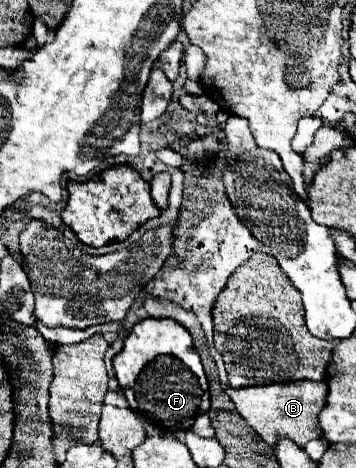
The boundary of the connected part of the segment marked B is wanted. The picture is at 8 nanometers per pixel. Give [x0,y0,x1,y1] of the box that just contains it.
[226,381,328,447]

